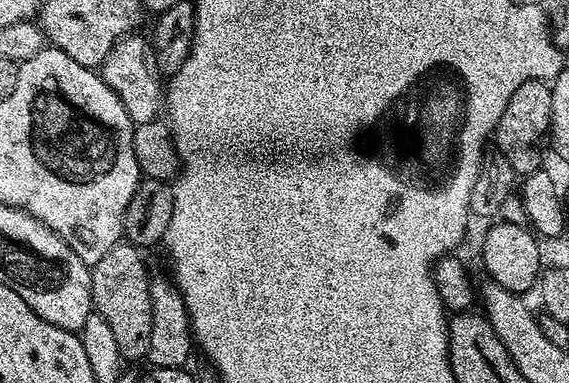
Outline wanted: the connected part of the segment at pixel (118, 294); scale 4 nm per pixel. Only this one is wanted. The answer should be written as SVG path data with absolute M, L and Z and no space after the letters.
M121 243L110 247L92 271L92 307L106 319L111 327L118 351L125 362L147 358L150 351L150 331L154 331L152 304L150 303L150 272L139 248L131 243Z

